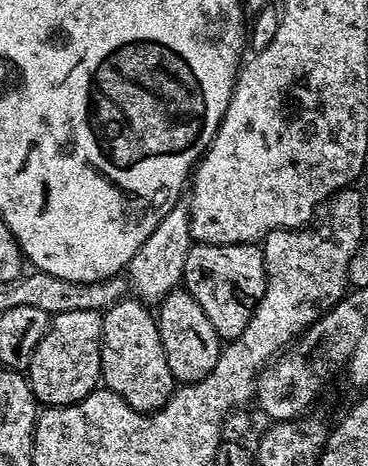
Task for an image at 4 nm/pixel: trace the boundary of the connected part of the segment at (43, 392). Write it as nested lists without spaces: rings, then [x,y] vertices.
[[[71,311],[51,316],[46,337],[34,349],[34,357],[26,372],[28,384],[37,404],[49,407],[69,407],[97,390],[100,378],[99,311]]]

